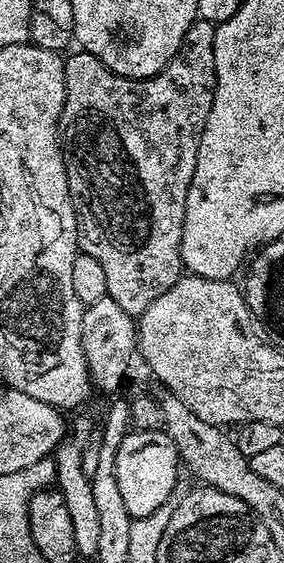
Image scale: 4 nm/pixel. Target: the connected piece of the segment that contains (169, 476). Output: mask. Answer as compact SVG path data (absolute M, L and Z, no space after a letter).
M164 429L133 430L125 437L115 456L115 480L132 519L149 516L174 497L173 490L178 489L178 469L177 449Z

